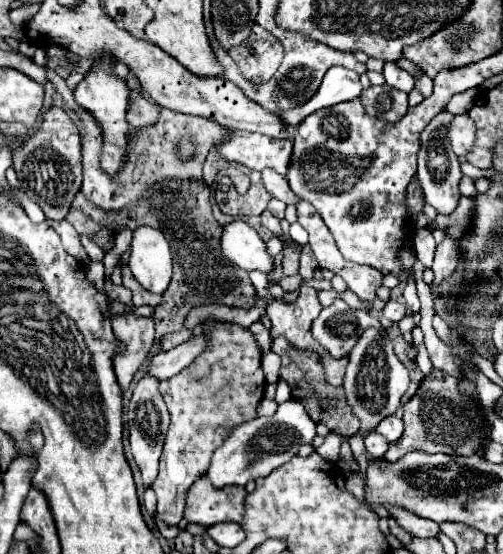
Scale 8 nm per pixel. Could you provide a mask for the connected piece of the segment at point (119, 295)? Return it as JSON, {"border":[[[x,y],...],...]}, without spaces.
{"border":[[[105,278],[105,288],[107,288],[107,296],[109,296],[111,300],[131,302],[131,296],[125,292],[125,286],[115,286],[115,284],[109,284],[109,278]]]}

